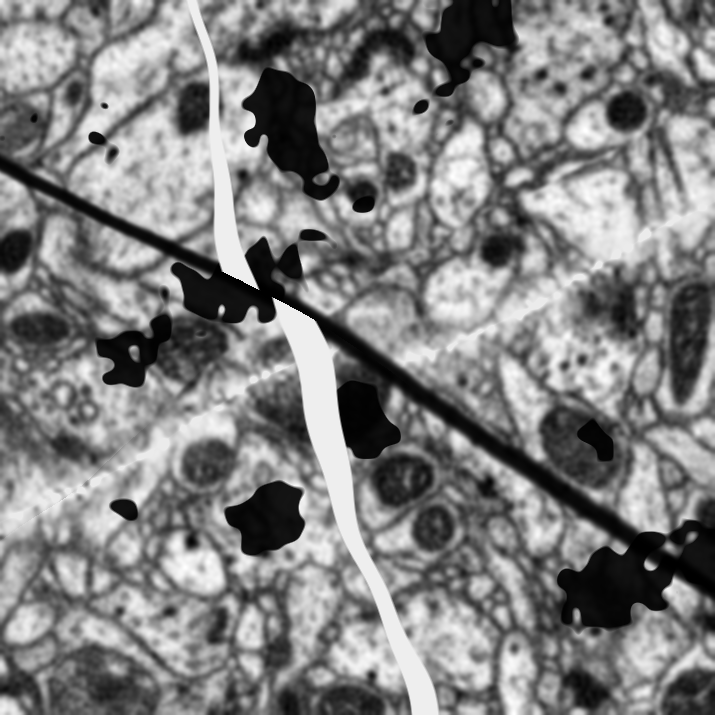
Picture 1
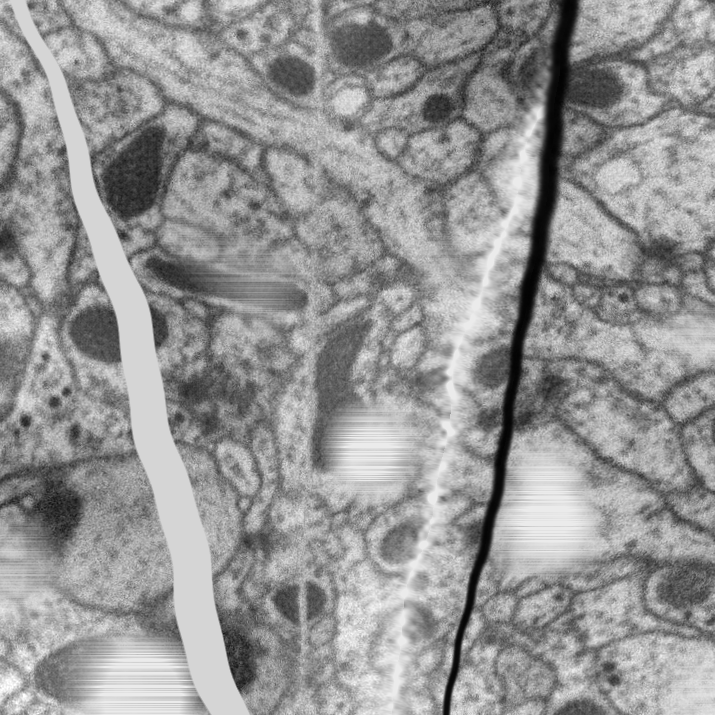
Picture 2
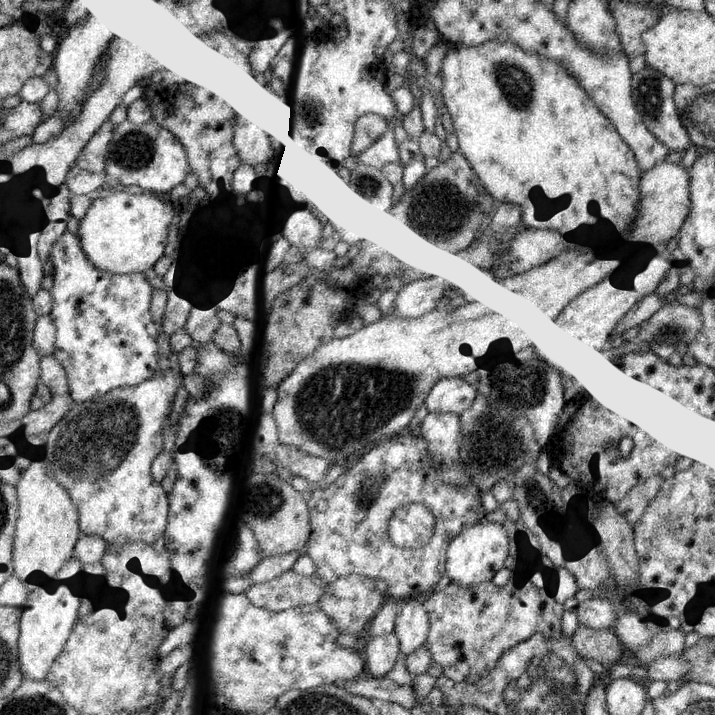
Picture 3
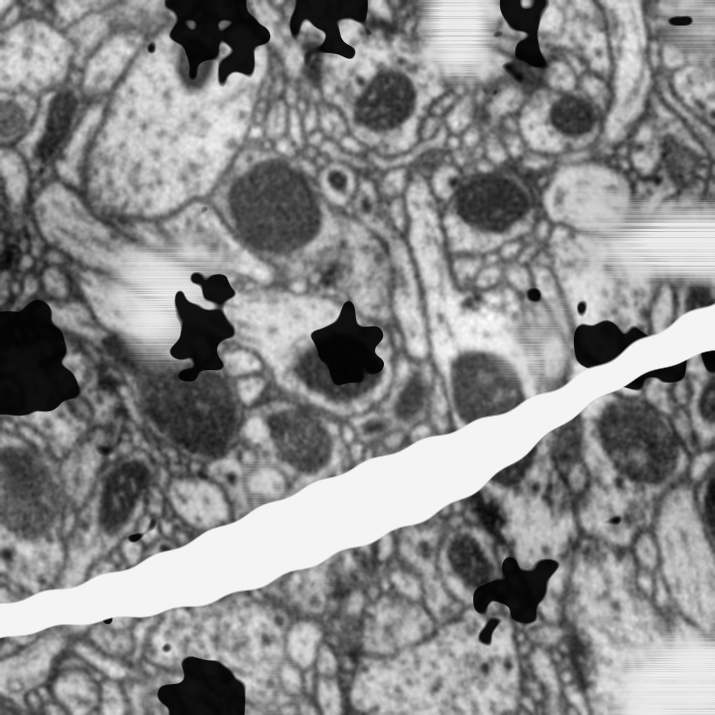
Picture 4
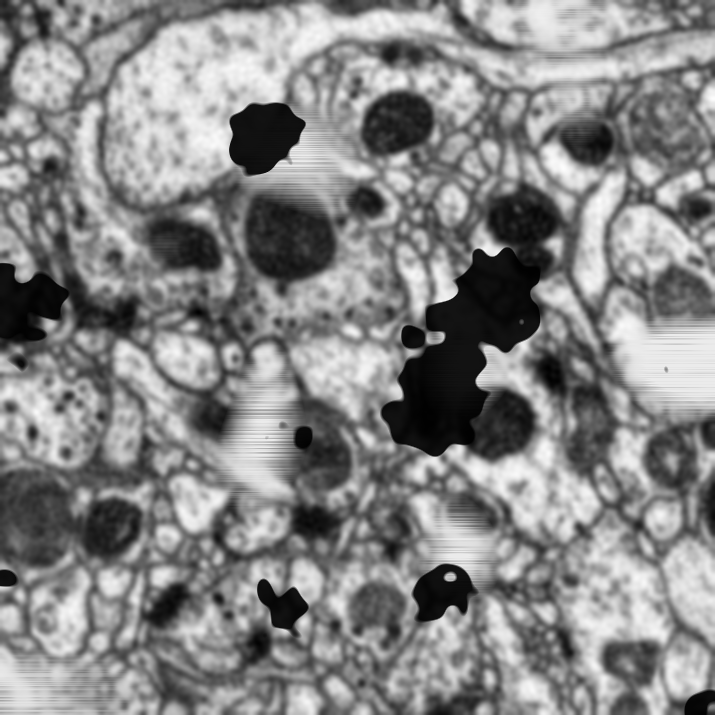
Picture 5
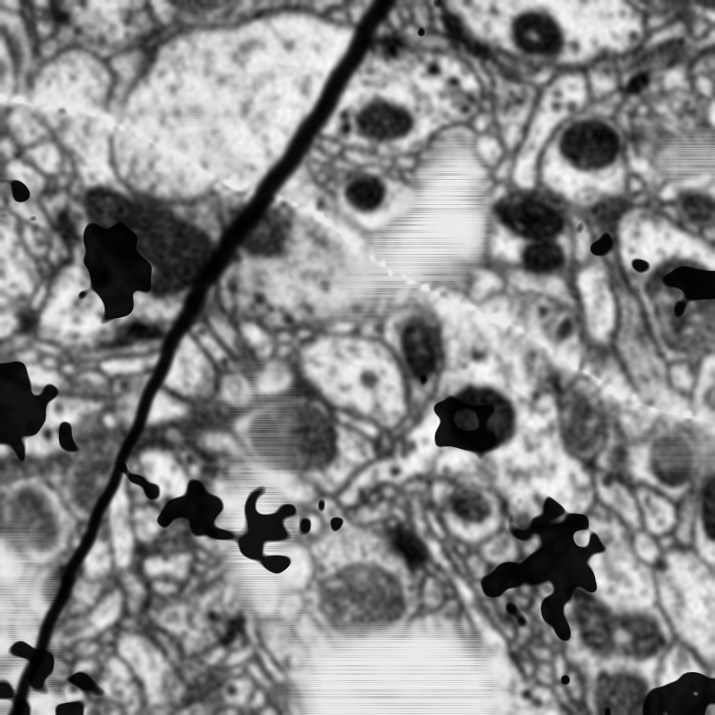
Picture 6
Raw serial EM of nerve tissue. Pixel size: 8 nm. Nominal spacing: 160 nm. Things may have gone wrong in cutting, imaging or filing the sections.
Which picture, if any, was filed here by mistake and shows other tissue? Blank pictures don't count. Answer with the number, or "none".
2

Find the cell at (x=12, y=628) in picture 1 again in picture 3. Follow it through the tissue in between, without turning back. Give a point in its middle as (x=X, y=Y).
(x=597, y=614)

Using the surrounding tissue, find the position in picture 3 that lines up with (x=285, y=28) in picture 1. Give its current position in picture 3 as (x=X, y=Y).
(x=440, y=25)

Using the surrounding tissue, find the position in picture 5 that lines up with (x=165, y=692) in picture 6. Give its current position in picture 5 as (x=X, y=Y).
(x=185, y=701)

